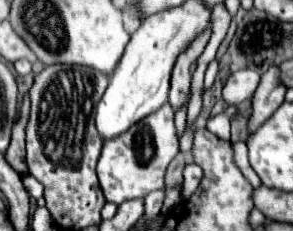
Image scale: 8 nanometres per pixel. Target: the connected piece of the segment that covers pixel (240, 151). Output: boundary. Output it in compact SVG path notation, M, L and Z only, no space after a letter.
M234 148L234 160L236 160L236 164L238 164L238 168L242 170L242 174L248 178L248 182L254 186L254 188L258 188L260 186L260 178L256 176L256 172L252 170L252 166L250 166L250 162L248 162L248 150L246 148Z

